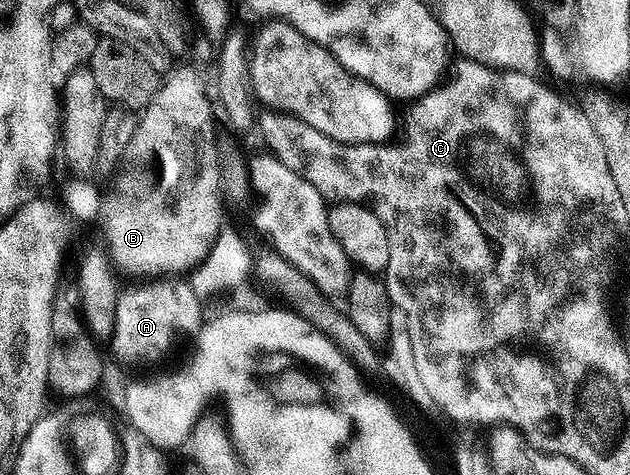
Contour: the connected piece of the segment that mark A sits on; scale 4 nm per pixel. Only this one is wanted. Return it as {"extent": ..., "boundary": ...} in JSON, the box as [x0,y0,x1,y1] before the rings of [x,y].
{"extent":[108,281,204,363],"boundary":[[[146,281],[141,285],[131,291],[123,290],[117,296],[114,334],[108,340],[108,347],[122,363],[158,363],[165,357],[174,335],[181,331],[197,332],[204,322],[199,296],[189,282]]]}

